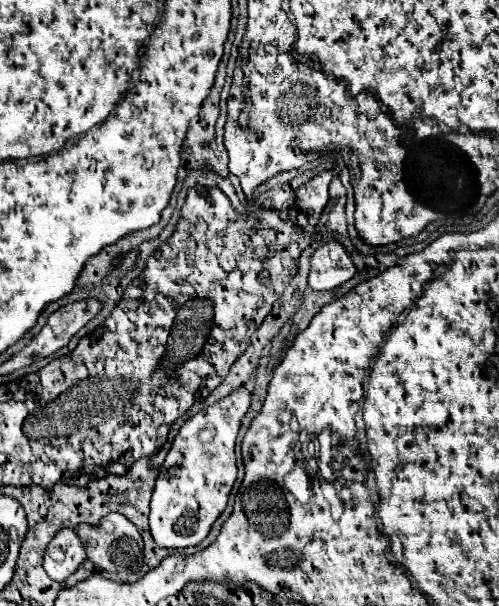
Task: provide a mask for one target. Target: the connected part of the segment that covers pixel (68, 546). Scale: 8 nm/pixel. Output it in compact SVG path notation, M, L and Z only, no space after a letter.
M62 528L44 552L44 570L52 580L64 582L84 560L86 552L76 532L72 528Z

